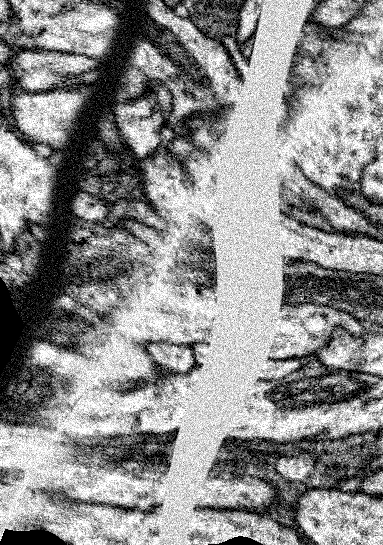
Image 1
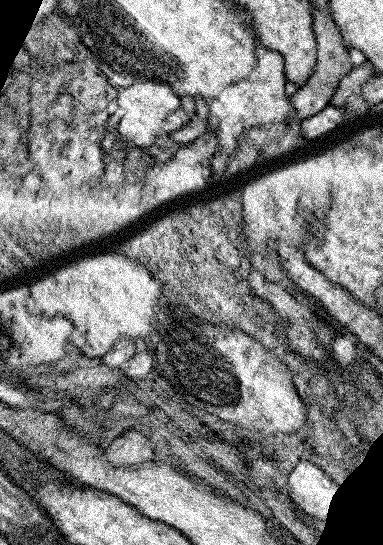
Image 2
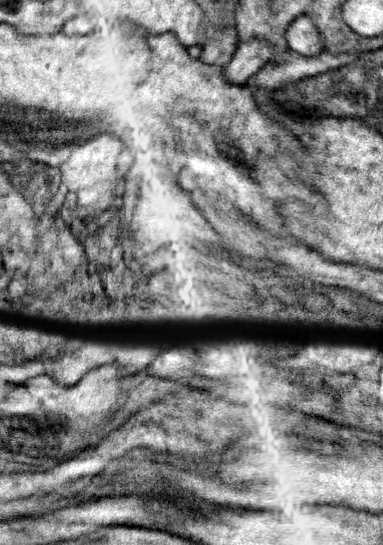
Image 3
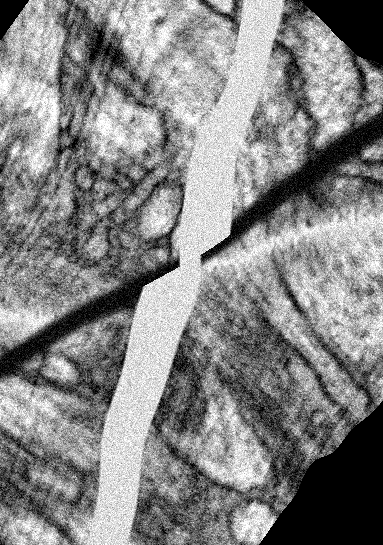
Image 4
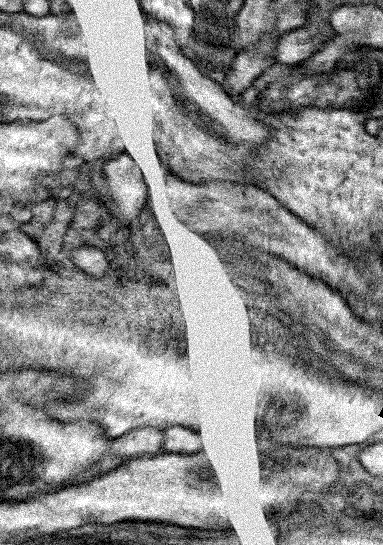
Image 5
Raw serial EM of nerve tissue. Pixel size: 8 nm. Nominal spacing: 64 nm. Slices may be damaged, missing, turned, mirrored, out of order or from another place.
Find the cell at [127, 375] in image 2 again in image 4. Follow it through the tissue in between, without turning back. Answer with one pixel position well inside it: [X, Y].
[62, 372]

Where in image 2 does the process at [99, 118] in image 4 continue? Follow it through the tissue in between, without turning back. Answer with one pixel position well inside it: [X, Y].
[153, 111]

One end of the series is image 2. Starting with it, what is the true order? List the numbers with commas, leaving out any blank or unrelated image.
2, 3, 4, 5, 1

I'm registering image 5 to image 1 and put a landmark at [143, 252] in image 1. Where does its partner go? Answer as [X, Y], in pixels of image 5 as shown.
[134, 309]

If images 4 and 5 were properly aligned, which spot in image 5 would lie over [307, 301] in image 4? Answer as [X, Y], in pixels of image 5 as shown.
[312, 213]

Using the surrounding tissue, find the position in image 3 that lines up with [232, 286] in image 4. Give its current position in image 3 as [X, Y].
[249, 278]

